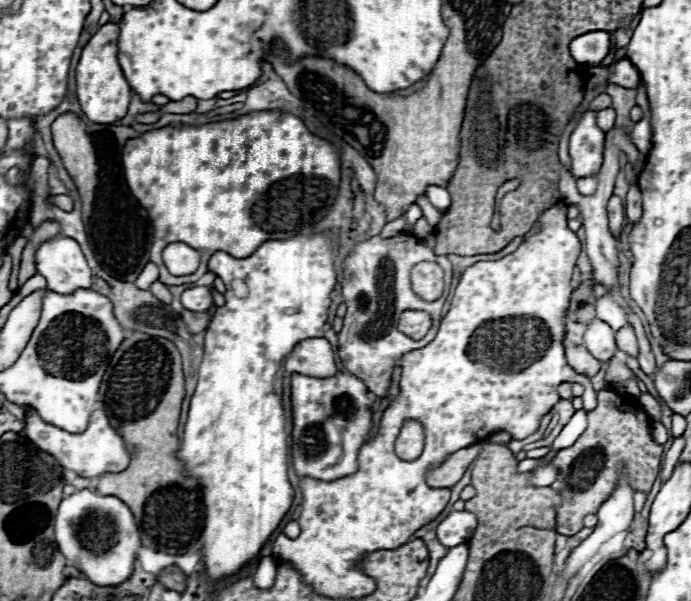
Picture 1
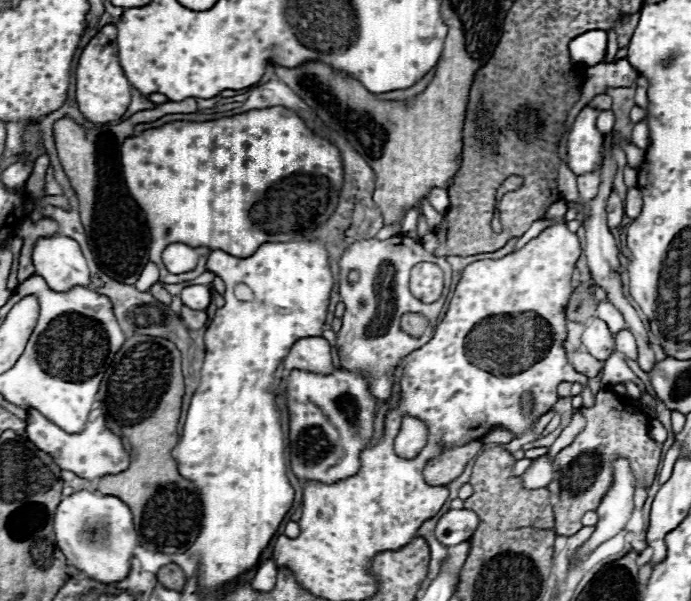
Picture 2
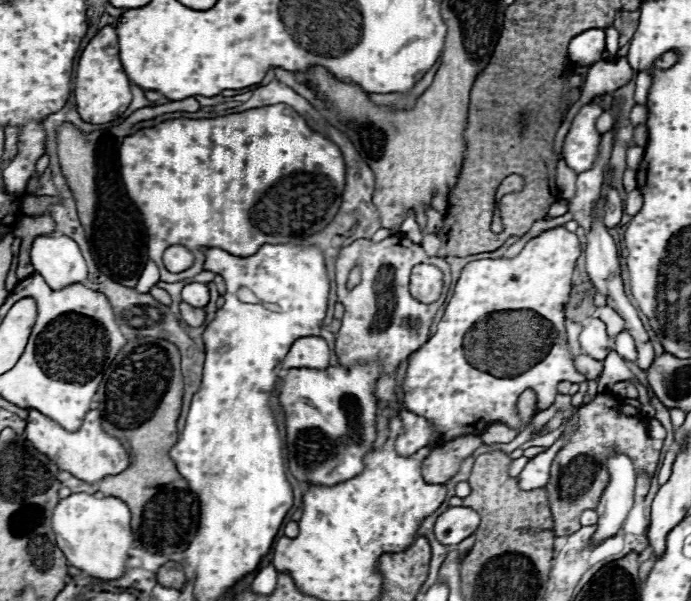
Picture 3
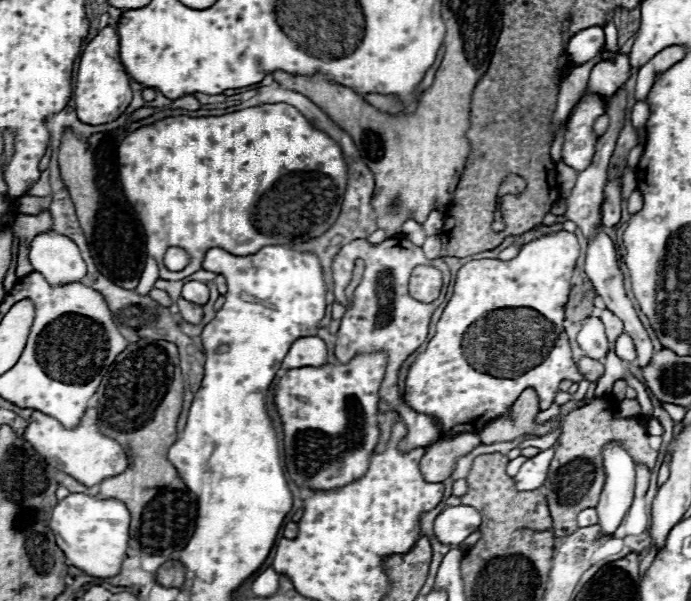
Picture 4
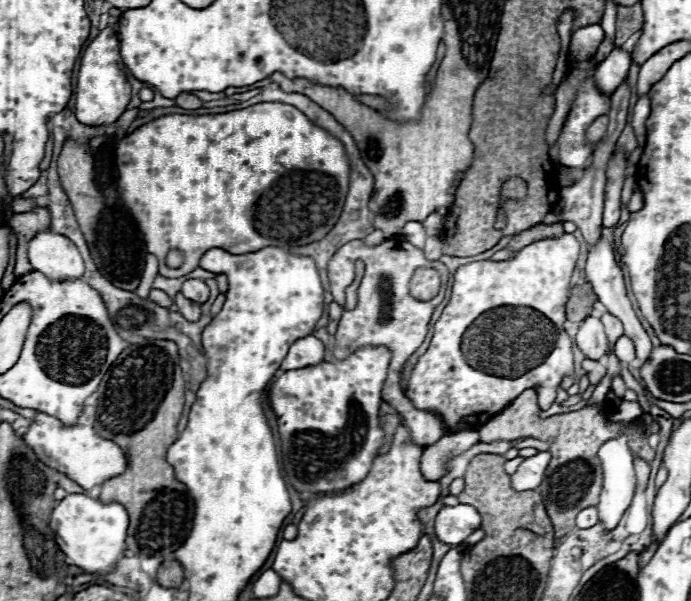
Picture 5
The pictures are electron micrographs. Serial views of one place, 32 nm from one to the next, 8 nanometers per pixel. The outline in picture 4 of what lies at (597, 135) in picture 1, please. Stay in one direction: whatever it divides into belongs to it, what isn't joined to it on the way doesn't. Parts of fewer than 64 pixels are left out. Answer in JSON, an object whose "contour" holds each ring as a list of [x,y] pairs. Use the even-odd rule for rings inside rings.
{"contour":[[[586,94],[574,106],[568,120],[564,142],[562,142],[562,162],[574,170],[586,170],[594,156],[596,138],[592,134],[592,124],[598,116],[606,114],[606,98],[600,94]]]}

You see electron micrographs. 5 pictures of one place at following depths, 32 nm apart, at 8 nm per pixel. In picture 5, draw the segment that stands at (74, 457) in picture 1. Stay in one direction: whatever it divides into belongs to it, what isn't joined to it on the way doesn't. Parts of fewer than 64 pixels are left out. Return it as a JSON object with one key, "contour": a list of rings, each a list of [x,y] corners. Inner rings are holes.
{"contour":[[[84,406],[72,426],[66,426],[58,418],[52,418],[48,414],[38,414],[30,430],[24,434],[24,442],[34,450],[38,460],[44,460],[44,464],[48,464],[50,468],[66,474],[84,490],[92,490],[94,486],[102,486],[106,480],[120,476],[126,470],[124,452],[112,440],[104,440],[96,434],[94,420],[96,408],[92,406]]]}

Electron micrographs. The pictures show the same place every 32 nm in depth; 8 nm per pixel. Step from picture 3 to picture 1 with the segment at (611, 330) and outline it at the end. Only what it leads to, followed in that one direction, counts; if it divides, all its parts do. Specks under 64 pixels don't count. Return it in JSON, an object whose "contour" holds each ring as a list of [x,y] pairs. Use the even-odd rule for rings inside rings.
{"contour":[[[606,294],[604,298],[598,298],[598,304],[596,304],[596,318],[600,318],[602,322],[606,322],[612,330],[620,330],[624,328],[626,322],[626,314],[624,310]]]}

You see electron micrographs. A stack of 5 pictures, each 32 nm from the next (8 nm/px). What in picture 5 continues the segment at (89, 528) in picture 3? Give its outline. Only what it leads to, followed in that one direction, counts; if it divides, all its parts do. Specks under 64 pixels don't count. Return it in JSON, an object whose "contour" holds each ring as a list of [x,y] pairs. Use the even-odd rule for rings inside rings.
{"contour":[[[68,494],[52,512],[50,528],[54,530],[60,550],[84,572],[110,572],[124,556],[128,530],[128,512],[122,504],[102,504],[86,494]]]}

